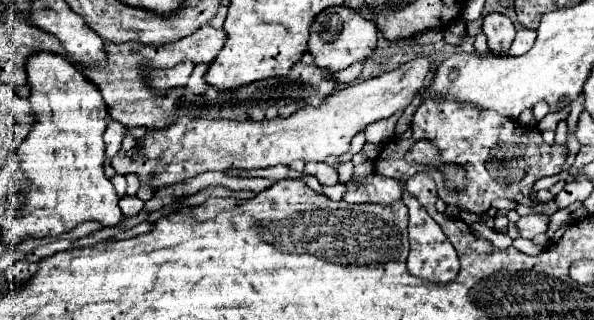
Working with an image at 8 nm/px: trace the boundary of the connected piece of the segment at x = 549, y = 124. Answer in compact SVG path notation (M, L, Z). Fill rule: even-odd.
M566 107L560 111L550 111L539 123L536 129L540 132L552 130L555 131L558 123L561 120L567 119L570 112L570 108Z

